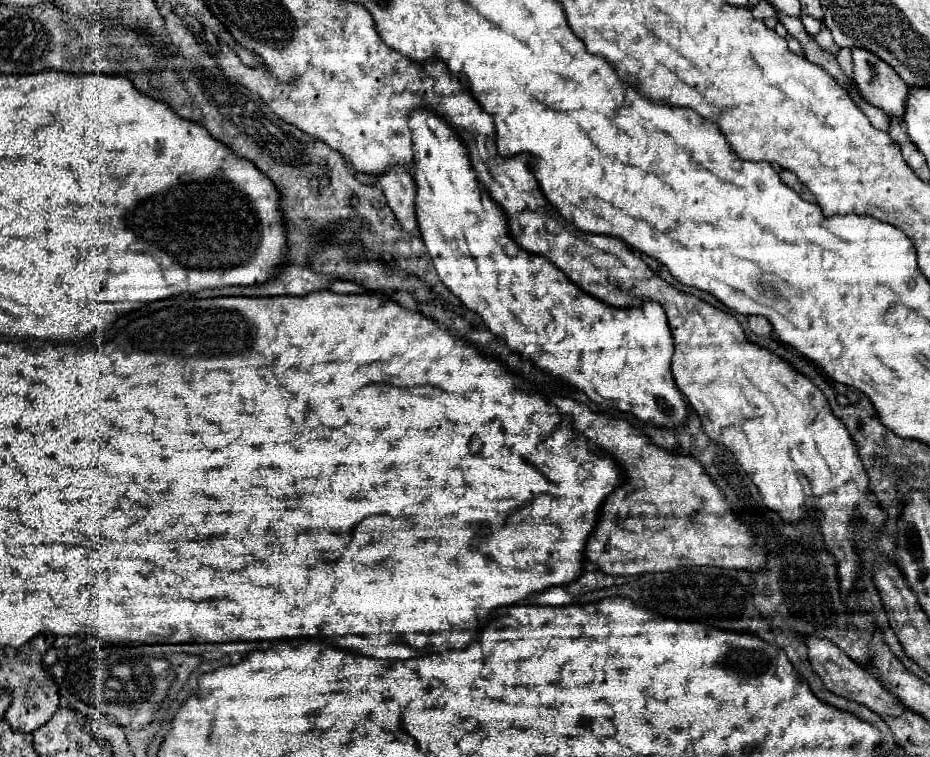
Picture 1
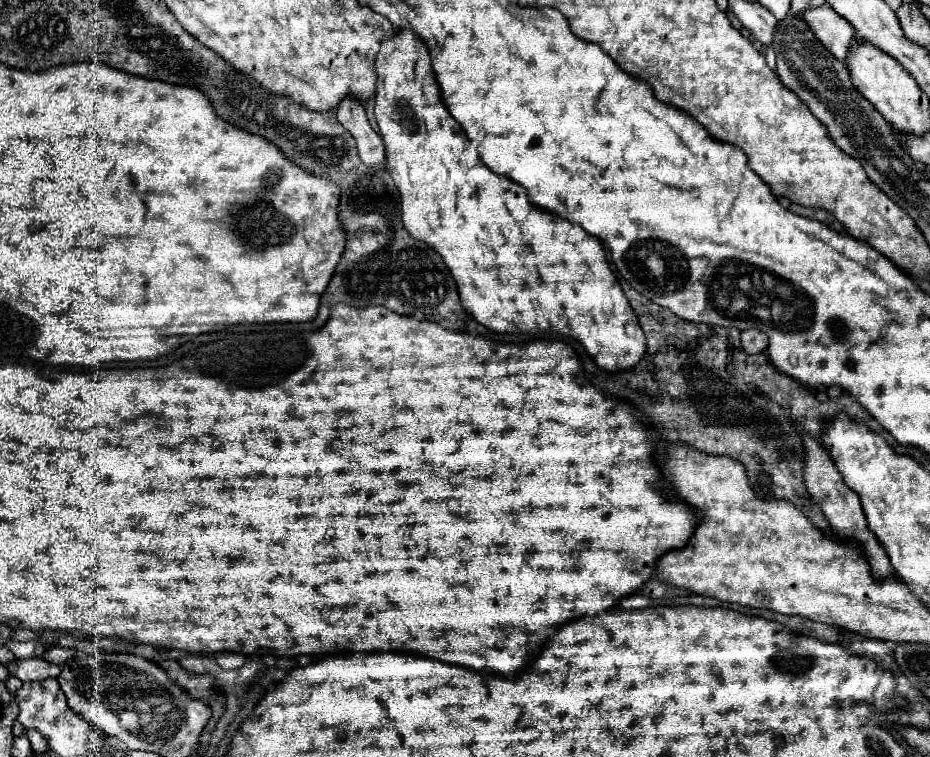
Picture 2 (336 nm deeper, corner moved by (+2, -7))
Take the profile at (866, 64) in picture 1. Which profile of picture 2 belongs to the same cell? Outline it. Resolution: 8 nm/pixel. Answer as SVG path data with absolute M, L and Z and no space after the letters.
M828 3L816 9L806 9L798 17L802 17L812 31L816 31L816 39L820 39L820 43L824 43L836 59L846 61L846 53L850 51L856 33L844 17L840 17Z

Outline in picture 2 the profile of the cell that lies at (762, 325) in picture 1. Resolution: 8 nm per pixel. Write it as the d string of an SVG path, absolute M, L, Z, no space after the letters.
M758 329L742 331L742 347L746 353L762 353L768 347L768 335Z

